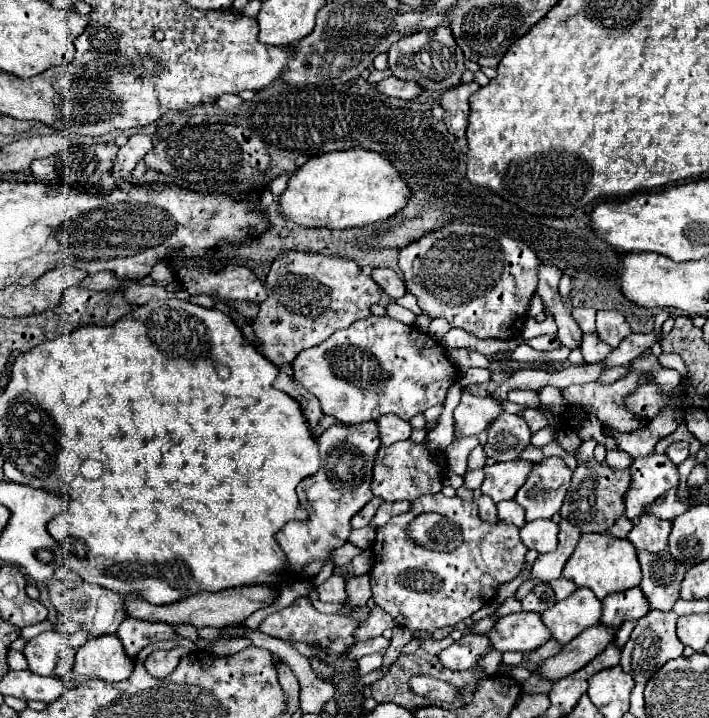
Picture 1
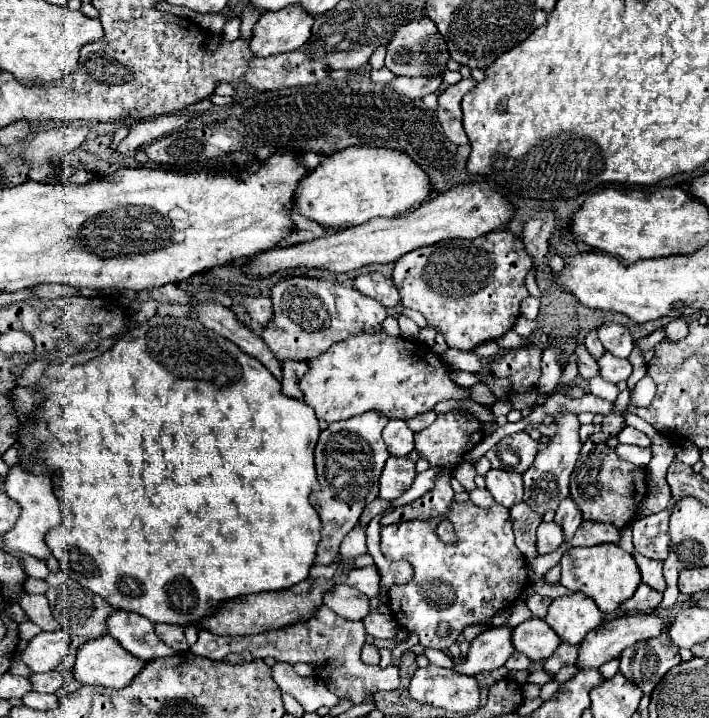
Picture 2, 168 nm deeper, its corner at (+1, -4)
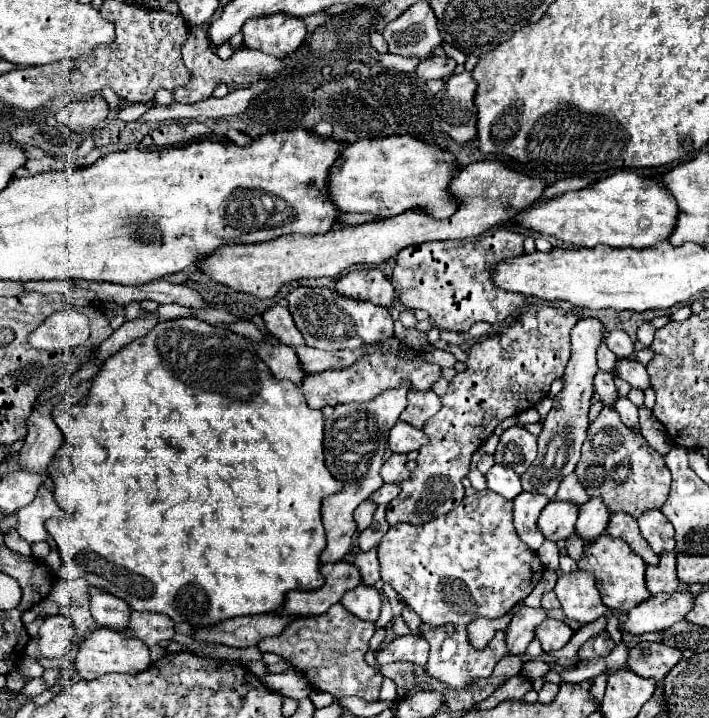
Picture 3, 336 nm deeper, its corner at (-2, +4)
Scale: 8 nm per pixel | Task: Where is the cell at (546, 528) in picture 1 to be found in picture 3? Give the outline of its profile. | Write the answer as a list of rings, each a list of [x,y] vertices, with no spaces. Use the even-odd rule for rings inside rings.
[[[551,500],[543,510],[541,516],[537,520],[539,530],[543,532],[543,536],[547,540],[561,540],[567,538],[573,530],[575,530],[575,522],[577,522],[577,504],[569,504],[569,502],[561,502],[561,500]]]

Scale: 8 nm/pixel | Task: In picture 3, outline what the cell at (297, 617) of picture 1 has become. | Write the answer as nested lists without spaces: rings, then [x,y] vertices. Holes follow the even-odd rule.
[[[333,604],[329,612],[295,620],[281,636],[261,640],[259,648],[261,652],[273,652],[285,658],[291,666],[305,674],[313,688],[329,692],[337,700],[343,696],[359,696],[367,702],[377,702],[383,676],[365,662],[365,652],[369,650],[373,632],[373,622],[365,622],[353,616],[343,604]]]

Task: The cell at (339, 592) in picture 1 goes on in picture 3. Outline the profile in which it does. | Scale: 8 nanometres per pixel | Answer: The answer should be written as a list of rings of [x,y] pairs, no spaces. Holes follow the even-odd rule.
[[[361,584],[361,586],[345,592],[341,604],[361,620],[377,622],[377,618],[381,614],[381,594],[373,586]]]

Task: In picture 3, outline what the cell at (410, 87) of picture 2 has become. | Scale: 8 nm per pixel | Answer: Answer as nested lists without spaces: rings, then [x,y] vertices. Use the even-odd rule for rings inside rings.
[[[431,56],[421,60],[421,64],[417,66],[417,76],[423,80],[437,80],[437,78],[445,80],[453,74],[455,66],[457,66],[455,60],[449,56]]]

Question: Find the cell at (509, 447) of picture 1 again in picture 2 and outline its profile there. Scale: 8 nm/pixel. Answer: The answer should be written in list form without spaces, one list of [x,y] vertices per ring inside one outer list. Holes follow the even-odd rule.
[[[516,432],[502,438],[494,448],[486,452],[492,468],[506,468],[516,472],[526,472],[536,458],[536,440],[532,440],[526,432]]]

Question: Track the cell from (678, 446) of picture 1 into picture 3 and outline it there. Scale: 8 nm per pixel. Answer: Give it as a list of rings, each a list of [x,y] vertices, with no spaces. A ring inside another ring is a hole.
[[[619,398],[613,408],[619,412],[621,420],[623,420],[627,426],[637,428],[637,406],[635,406],[629,398]]]

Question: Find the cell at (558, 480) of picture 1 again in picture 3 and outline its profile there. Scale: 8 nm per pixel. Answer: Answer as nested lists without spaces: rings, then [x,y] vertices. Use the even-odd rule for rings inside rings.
[[[583,318],[577,322],[577,326],[571,330],[571,360],[565,366],[563,372],[563,390],[555,396],[553,408],[543,418],[543,432],[537,438],[539,454],[537,460],[521,474],[521,484],[525,492],[545,494],[547,498],[555,498],[555,492],[559,488],[559,482],[571,474],[579,462],[581,456],[581,444],[585,442],[587,428],[589,428],[589,406],[593,396],[593,376],[599,372],[597,368],[597,348],[601,346],[601,340],[605,340],[605,326],[597,318]]]

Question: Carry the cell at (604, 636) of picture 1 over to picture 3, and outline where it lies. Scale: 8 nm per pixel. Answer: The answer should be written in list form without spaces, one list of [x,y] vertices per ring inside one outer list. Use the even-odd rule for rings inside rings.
[[[677,590],[673,594],[655,594],[647,602],[635,606],[627,620],[621,624],[623,630],[631,634],[659,632],[683,620],[687,612],[693,610],[693,594],[687,590]]]

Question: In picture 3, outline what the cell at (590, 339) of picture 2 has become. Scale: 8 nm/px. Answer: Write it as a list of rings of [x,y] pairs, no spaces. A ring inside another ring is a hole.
[[[603,344],[603,346],[597,350],[597,362],[599,362],[599,370],[601,370],[601,372],[613,372],[615,362],[617,362],[617,356]]]

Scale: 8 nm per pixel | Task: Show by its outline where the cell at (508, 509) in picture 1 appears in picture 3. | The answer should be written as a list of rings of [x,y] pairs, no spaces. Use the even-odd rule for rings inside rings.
[[[521,492],[515,500],[515,528],[519,538],[533,550],[539,550],[539,546],[545,542],[545,536],[541,530],[537,530],[537,518],[545,504],[549,502],[547,496]]]

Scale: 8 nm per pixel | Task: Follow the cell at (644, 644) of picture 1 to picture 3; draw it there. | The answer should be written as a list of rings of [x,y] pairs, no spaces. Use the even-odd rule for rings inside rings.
[[[639,644],[629,652],[627,668],[643,678],[661,682],[671,668],[681,660],[681,650],[665,644]]]

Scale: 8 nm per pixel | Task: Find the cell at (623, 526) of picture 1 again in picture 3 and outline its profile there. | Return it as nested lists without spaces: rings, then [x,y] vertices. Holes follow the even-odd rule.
[[[591,498],[579,508],[579,520],[577,520],[577,534],[583,540],[595,540],[601,536],[609,522],[609,510],[605,508],[601,498]]]

